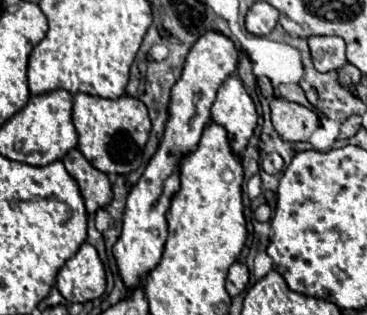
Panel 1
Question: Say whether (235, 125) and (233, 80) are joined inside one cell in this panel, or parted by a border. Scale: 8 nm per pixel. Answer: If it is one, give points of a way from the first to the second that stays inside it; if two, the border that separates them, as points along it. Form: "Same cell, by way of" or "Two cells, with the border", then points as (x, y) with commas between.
Same cell, by way of (236, 124)

